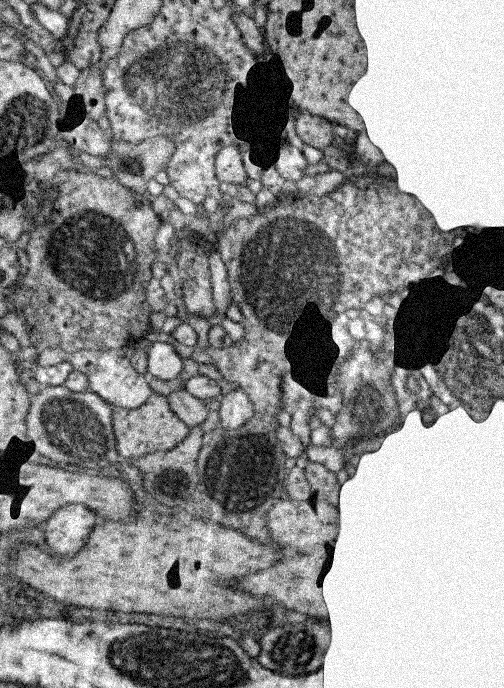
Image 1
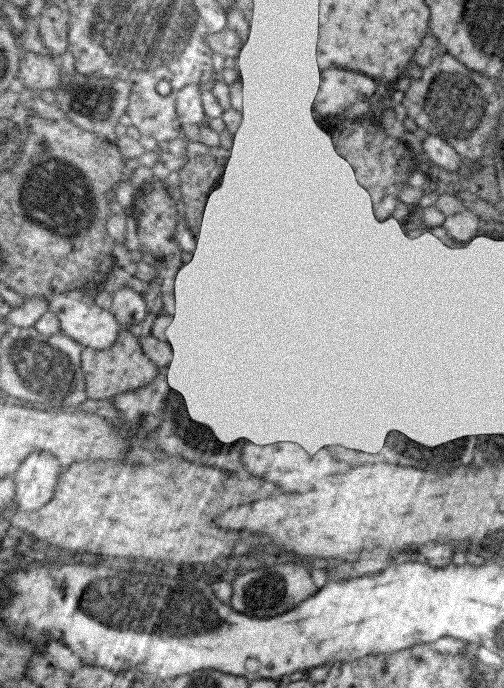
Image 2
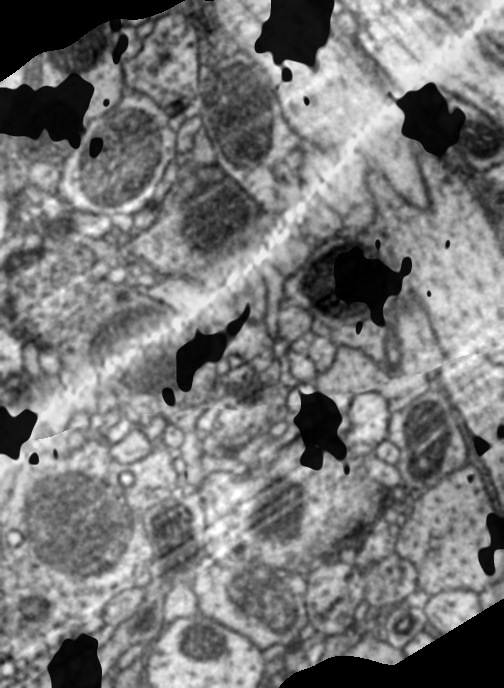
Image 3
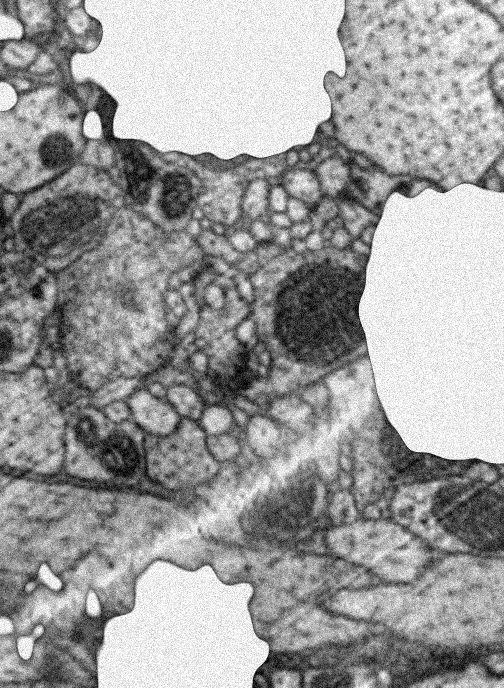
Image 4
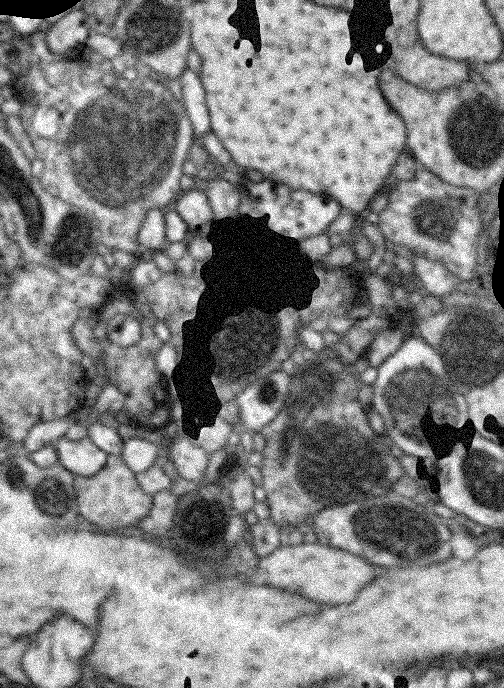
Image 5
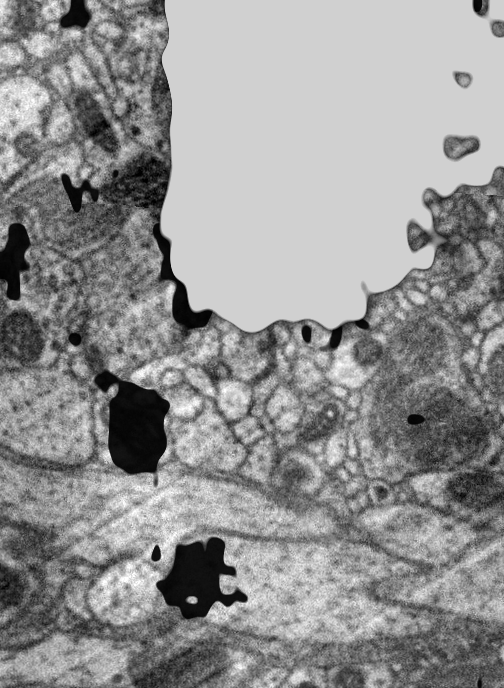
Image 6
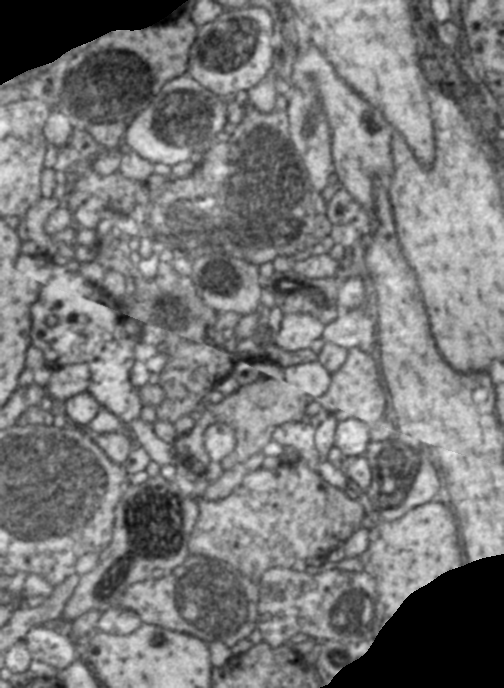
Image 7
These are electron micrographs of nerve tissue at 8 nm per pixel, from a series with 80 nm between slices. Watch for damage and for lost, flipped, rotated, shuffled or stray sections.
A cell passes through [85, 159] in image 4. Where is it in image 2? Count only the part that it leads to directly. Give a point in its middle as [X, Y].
[38, 72]

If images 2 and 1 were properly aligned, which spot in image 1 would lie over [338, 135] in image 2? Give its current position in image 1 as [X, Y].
[373, 198]

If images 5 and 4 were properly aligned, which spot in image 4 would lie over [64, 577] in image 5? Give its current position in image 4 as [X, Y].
[102, 526]

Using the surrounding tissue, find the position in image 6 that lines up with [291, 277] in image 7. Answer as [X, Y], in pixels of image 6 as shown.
[334, 421]

